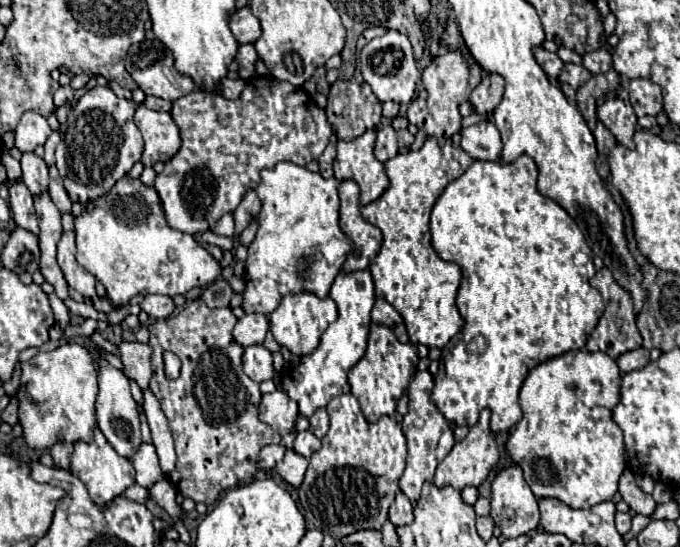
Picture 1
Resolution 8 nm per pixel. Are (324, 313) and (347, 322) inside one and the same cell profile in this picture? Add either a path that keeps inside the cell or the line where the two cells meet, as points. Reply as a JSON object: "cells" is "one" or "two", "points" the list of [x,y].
{"cells":"two","points":[[301,357],[308,356],[317,349],[325,330],[338,318],[337,305],[331,300],[331,297],[328,297]]}

